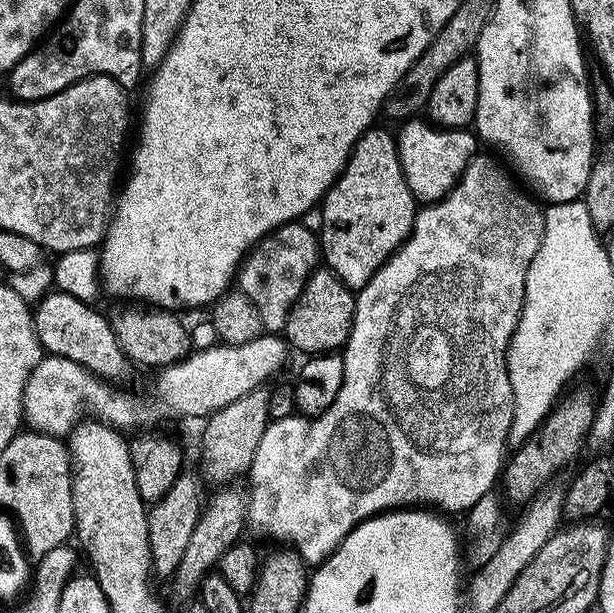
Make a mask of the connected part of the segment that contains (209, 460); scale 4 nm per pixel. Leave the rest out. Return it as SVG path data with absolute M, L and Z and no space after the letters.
M264 388L252 390L209 415L202 434L202 476L205 483L224 486L233 483L237 474L249 473L256 447L260 444L269 421L270 394Z

